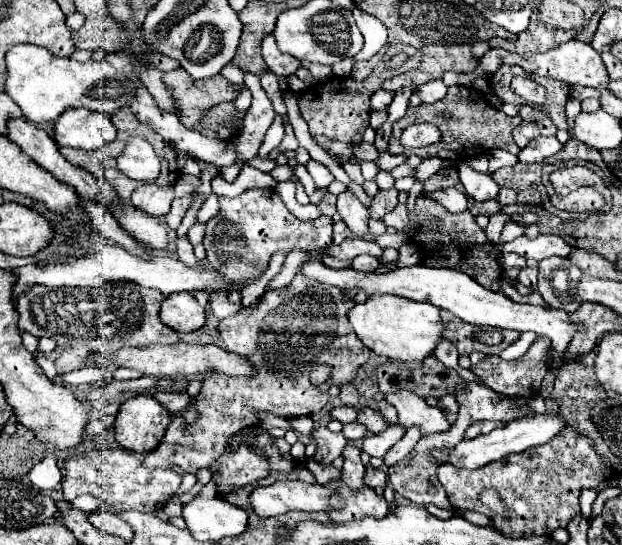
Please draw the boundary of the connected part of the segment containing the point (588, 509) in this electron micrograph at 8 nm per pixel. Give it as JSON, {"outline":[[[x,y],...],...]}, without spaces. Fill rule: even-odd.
{"outline":[[[583,489],[579,498],[581,513],[586,518],[590,518],[592,513],[592,504],[597,497],[597,491],[594,489]]]}

